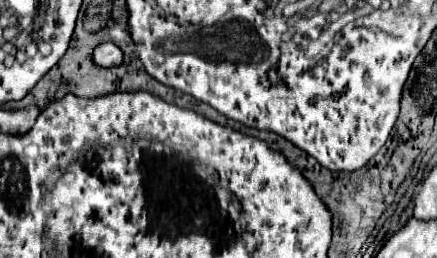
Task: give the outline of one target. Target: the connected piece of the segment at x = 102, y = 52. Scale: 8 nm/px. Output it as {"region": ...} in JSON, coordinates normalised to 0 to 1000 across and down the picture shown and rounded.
{"region":[[[236,167],[236,174],[217,182],[213,236],[227,260],[268,260],[281,236],[281,205],[263,167]]]}

